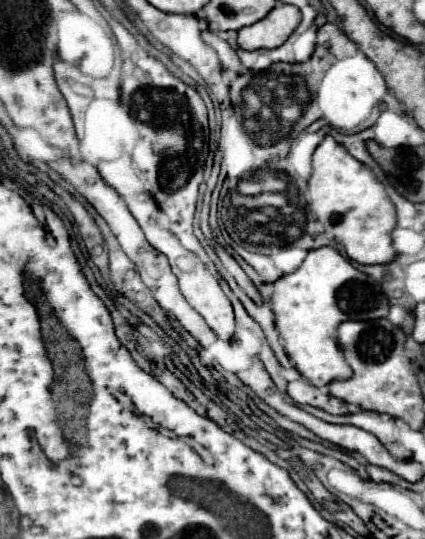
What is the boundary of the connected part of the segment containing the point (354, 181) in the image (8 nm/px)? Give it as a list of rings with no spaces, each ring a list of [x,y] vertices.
[[[325,136],[313,154],[313,174],[305,196],[317,220],[335,236],[339,244],[345,246],[351,260],[359,264],[389,264],[395,260],[397,252],[391,244],[391,232],[397,218],[393,202],[375,174],[365,164],[355,160],[331,136]]]

